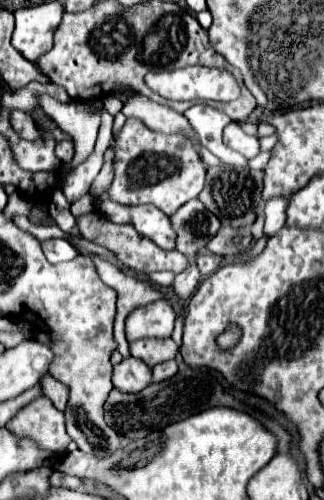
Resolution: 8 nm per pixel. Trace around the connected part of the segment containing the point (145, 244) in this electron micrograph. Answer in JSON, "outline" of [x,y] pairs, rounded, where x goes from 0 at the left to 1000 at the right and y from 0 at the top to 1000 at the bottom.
{"outline":[[[287,426],[275,430],[256,430],[238,438],[238,450],[244,450],[244,462],[250,470],[293,486],[293,490],[312,490],[324,494],[330,502],[343,502],[380,530],[392,530],[398,538],[423,542],[423,546],[472,546],[472,542],[534,542],[534,546],[559,546],[571,534],[577,534],[577,518],[552,506],[552,502],[503,502],[491,498],[466,478],[448,478],[435,466],[423,466],[404,450],[355,450],[343,446],[336,438],[324,434],[299,434]]]}

